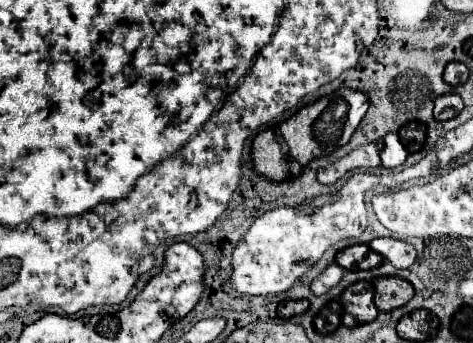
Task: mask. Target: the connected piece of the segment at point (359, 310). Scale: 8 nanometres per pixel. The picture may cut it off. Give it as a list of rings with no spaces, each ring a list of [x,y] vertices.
[[[366,280],[348,286],[340,298],[344,304],[344,316],[342,316],[344,326],[366,324],[378,316],[378,310],[374,306],[374,288]]]

